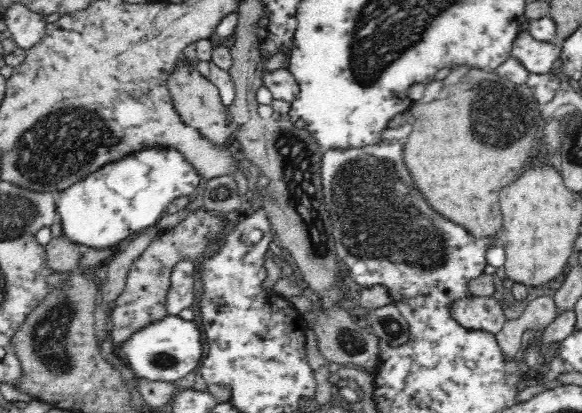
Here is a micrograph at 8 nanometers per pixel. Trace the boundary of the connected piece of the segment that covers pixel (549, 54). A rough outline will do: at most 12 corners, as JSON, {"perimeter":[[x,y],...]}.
{"perimeter":[[520,32],[510,56],[530,73],[547,74],[561,56],[556,42]]}

